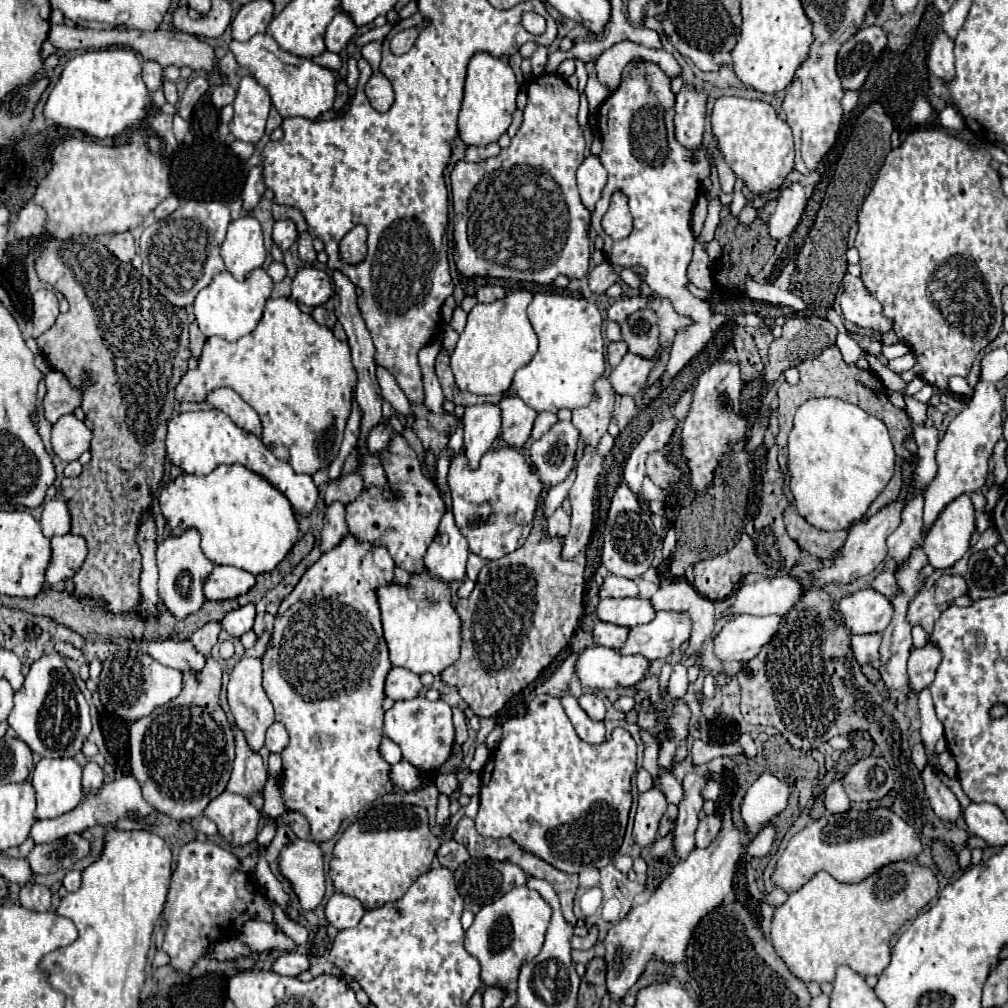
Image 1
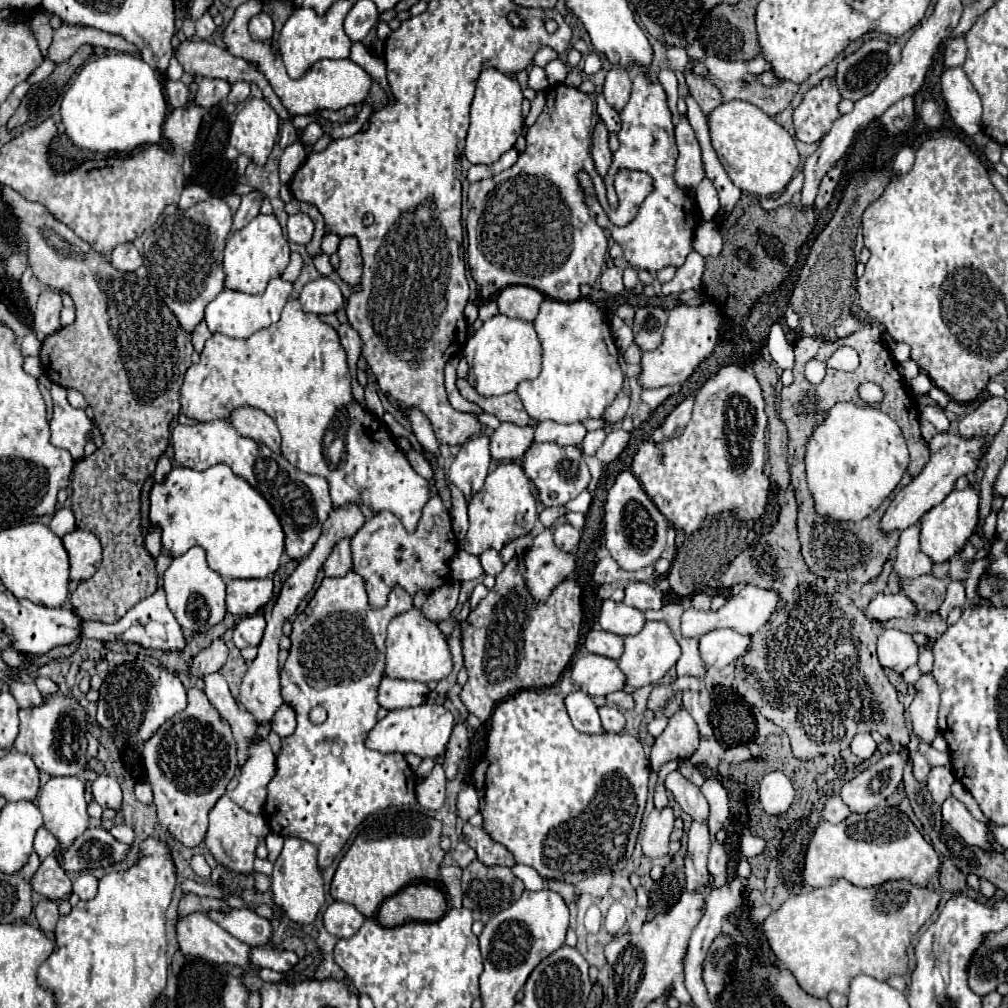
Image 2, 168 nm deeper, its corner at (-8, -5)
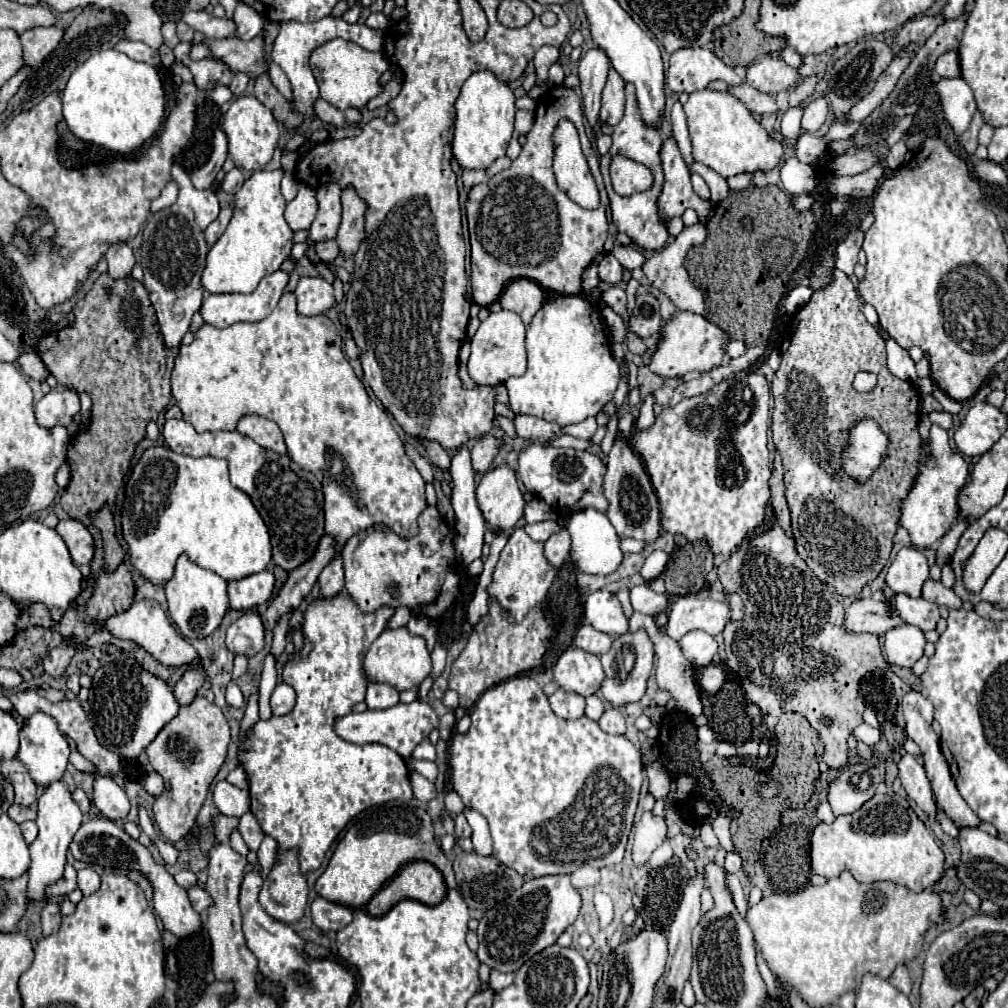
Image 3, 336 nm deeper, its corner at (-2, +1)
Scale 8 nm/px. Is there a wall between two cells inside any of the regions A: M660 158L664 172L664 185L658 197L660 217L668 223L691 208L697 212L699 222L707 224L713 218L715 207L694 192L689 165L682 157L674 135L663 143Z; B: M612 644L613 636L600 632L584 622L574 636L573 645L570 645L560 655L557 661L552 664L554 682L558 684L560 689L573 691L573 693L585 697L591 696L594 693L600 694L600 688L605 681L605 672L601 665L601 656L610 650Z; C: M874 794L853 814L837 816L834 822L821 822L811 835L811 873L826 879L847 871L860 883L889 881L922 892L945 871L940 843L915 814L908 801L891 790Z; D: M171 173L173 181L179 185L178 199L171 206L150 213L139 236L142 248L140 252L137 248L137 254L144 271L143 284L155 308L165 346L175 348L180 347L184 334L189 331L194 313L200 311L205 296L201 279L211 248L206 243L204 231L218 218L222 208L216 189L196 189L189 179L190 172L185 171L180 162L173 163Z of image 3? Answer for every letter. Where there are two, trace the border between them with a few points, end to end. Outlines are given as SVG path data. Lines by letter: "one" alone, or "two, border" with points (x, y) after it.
A: one
B: two, border (573, 645), (575, 644), (588, 652), (600, 656)
C: one
D: one

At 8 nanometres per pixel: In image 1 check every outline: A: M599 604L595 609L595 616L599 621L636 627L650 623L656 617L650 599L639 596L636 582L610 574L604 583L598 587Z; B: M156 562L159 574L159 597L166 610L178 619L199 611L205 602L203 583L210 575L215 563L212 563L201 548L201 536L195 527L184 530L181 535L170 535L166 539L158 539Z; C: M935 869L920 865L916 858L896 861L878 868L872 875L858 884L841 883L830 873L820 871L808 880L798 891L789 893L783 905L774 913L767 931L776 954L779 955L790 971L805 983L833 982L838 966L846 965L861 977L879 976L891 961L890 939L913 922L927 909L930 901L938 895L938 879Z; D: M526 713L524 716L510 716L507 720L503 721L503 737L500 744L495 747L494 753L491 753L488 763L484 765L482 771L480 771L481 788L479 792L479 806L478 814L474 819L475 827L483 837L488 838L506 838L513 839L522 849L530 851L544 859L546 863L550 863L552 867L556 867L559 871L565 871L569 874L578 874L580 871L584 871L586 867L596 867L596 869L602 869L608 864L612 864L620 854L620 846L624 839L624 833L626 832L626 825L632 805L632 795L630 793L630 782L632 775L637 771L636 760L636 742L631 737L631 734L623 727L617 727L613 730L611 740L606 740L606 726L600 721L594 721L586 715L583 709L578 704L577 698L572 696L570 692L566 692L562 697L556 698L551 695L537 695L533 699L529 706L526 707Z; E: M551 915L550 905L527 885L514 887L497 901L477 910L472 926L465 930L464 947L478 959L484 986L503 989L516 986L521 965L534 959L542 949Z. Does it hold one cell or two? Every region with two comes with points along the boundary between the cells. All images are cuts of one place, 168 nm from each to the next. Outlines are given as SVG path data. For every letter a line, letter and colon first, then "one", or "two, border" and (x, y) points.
A: two, border (638, 596), (606, 597), (600, 600)
B: one
C: one
D: two, border (560, 697), (565, 714), (575, 733), (583, 741), (591, 745), (600, 745), (607, 740)
E: one

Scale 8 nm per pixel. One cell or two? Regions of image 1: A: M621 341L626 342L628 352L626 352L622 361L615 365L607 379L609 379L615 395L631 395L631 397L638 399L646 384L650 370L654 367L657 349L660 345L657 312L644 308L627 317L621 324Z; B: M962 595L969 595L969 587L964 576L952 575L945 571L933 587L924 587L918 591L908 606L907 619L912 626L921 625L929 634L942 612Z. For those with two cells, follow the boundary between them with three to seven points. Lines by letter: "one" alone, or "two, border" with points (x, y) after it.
A: two, border (628, 352), (641, 356), (654, 360)
B: one

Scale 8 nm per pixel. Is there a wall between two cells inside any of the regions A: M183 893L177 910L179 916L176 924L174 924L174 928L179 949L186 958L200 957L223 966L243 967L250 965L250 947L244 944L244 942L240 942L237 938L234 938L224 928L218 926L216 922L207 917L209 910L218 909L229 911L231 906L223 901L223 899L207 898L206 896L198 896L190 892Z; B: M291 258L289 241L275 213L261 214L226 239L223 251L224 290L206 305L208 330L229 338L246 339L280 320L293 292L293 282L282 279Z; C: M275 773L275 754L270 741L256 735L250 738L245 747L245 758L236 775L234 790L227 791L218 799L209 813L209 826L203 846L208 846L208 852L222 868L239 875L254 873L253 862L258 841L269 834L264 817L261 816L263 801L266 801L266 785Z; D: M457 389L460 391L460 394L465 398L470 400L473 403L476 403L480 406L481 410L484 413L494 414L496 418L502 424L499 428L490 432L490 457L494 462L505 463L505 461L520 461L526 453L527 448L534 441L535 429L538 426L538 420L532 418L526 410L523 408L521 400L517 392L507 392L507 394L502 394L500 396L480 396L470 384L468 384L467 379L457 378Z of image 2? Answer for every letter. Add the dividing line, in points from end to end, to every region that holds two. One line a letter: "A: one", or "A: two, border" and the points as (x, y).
A: two, border (206, 914), (196, 910), (179, 916)
B: two, border (280, 277), (274, 277), (261, 293), (250, 294), (234, 289), (224, 289)
C: two, border (227, 793), (240, 807), (260, 815)
D: two, border (502, 422), (515, 423), (519, 426), (531, 426), (534, 429)

